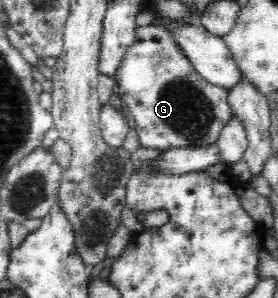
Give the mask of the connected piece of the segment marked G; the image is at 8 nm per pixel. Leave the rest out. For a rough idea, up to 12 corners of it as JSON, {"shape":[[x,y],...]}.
{"shape":[[163,25],[115,80],[141,147],[215,145],[234,114]]}

